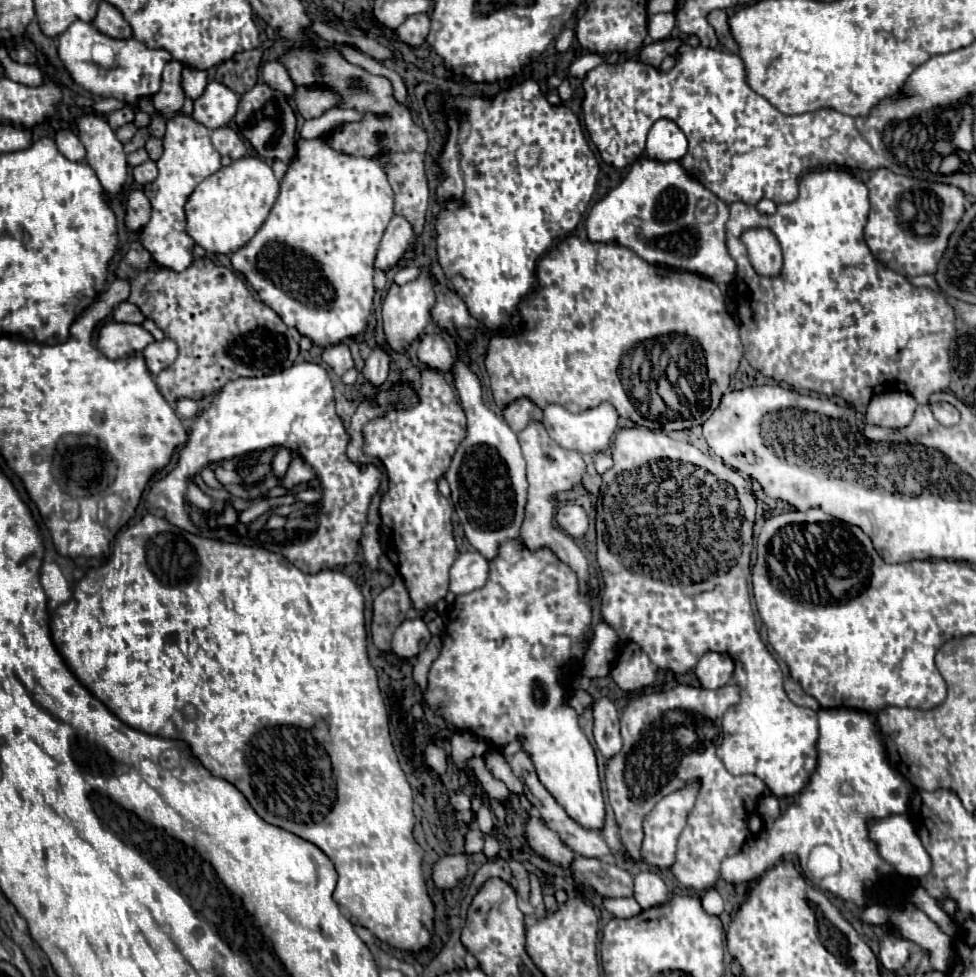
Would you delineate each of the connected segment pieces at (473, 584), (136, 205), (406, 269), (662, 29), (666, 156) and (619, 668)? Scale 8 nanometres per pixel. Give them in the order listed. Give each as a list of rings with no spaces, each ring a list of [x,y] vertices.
[[[478,551],[460,553],[450,569],[450,591],[454,595],[470,593],[488,581],[488,561]]]
[[[134,189],[128,195],[128,207],[126,207],[126,227],[130,231],[138,231],[146,225],[150,219],[150,201],[144,195],[142,189]]]
[[[404,265],[404,267],[398,267],[398,271],[396,271],[396,275],[394,275],[394,281],[396,281],[398,285],[404,285],[404,283],[412,281],[418,273],[420,273],[418,267],[414,267],[414,265]]]
[[[658,13],[658,15],[650,15],[648,19],[648,35],[654,41],[664,41],[670,37],[674,29],[674,13]]]
[[[660,119],[648,131],[646,155],[658,161],[680,161],[688,151],[686,135],[670,119]]]
[[[632,641],[622,647],[622,657],[612,667],[612,679],[622,691],[640,691],[656,681],[656,667]]]

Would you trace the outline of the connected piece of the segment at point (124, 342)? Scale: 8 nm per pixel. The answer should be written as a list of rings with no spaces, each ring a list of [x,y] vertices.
[[[118,321],[106,323],[98,333],[98,349],[108,359],[126,359],[136,353],[142,353],[144,347],[152,341],[154,337],[142,325]]]

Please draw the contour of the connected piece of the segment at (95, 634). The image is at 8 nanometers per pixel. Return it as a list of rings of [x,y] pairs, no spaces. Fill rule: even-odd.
[[[146,515],[140,523],[126,527],[120,532],[122,533],[118,533],[114,541],[112,557],[106,561],[106,565],[86,571],[82,579],[72,585],[72,605],[60,605],[50,617],[52,641],[70,671],[76,673],[80,683],[86,685],[96,699],[100,699],[118,719],[122,719],[130,727],[168,739],[170,723],[174,723],[178,739],[190,745],[192,753],[200,759],[200,763],[214,777],[222,777],[232,783],[266,823],[290,831],[324,851],[338,873],[334,901],[350,915],[358,917],[360,923],[370,929],[380,941],[410,953],[418,953],[428,947],[434,935],[434,903],[428,895],[422,871],[424,851],[414,839],[416,817],[412,809],[412,789],[398,765],[390,741],[387,709],[378,689],[377,673],[368,661],[364,597],[356,583],[348,575],[334,569],[318,571],[314,575],[302,573],[278,553],[266,551],[259,546],[204,539],[184,529],[178,529],[164,517],[156,515]],[[186,705],[194,705],[194,719],[186,719]]]

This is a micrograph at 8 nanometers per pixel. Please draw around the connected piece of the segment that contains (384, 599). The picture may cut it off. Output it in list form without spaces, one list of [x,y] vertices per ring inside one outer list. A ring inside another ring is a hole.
[[[394,577],[394,583],[374,599],[372,639],[378,649],[390,651],[392,635],[396,627],[402,623],[410,607],[412,607],[412,601],[408,597],[408,589],[404,581],[400,577]]]

